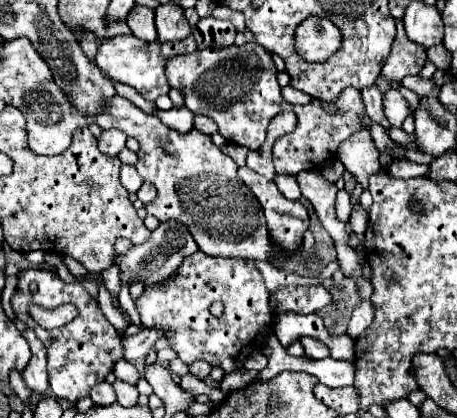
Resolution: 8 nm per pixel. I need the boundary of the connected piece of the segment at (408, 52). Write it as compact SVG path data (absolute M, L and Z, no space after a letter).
M395 20L395 24L397 24L397 36L391 54L381 70L381 74L387 80L403 80L409 74L419 74L419 70L427 62L425 48L421 48L421 44L413 44L405 36L405 26L401 20Z

